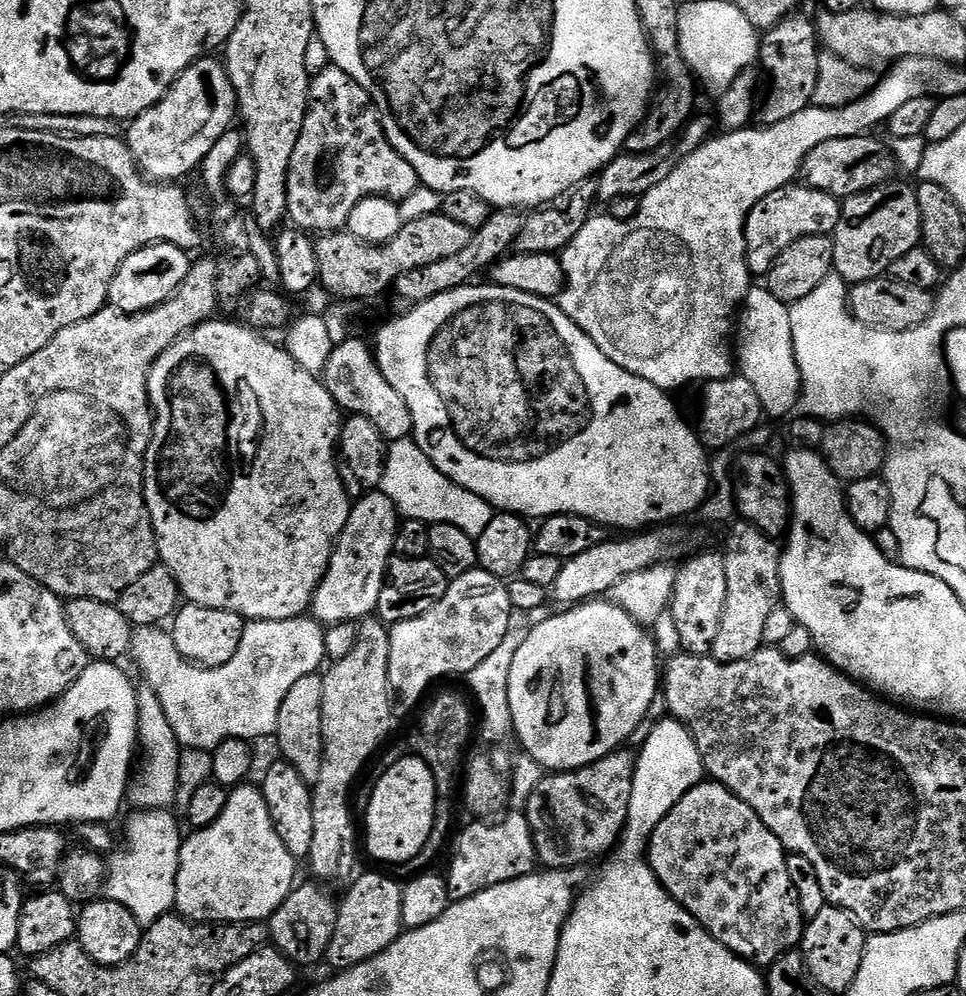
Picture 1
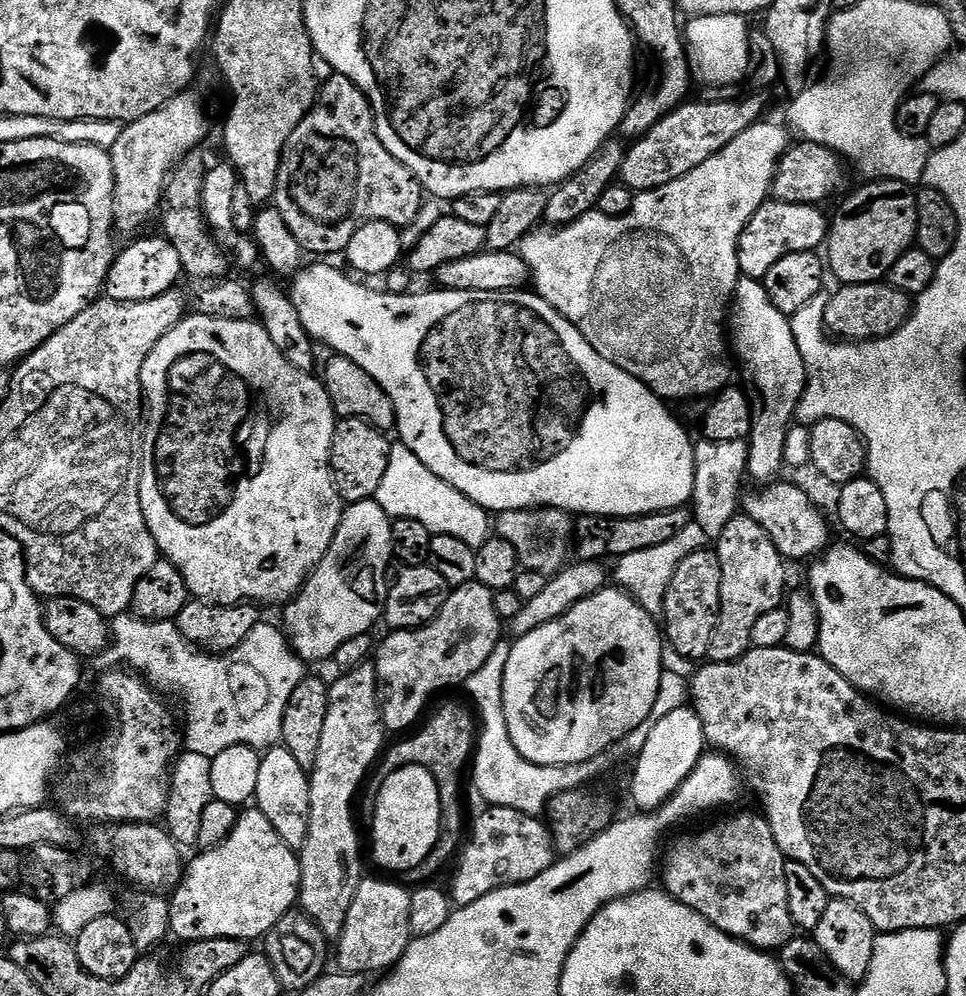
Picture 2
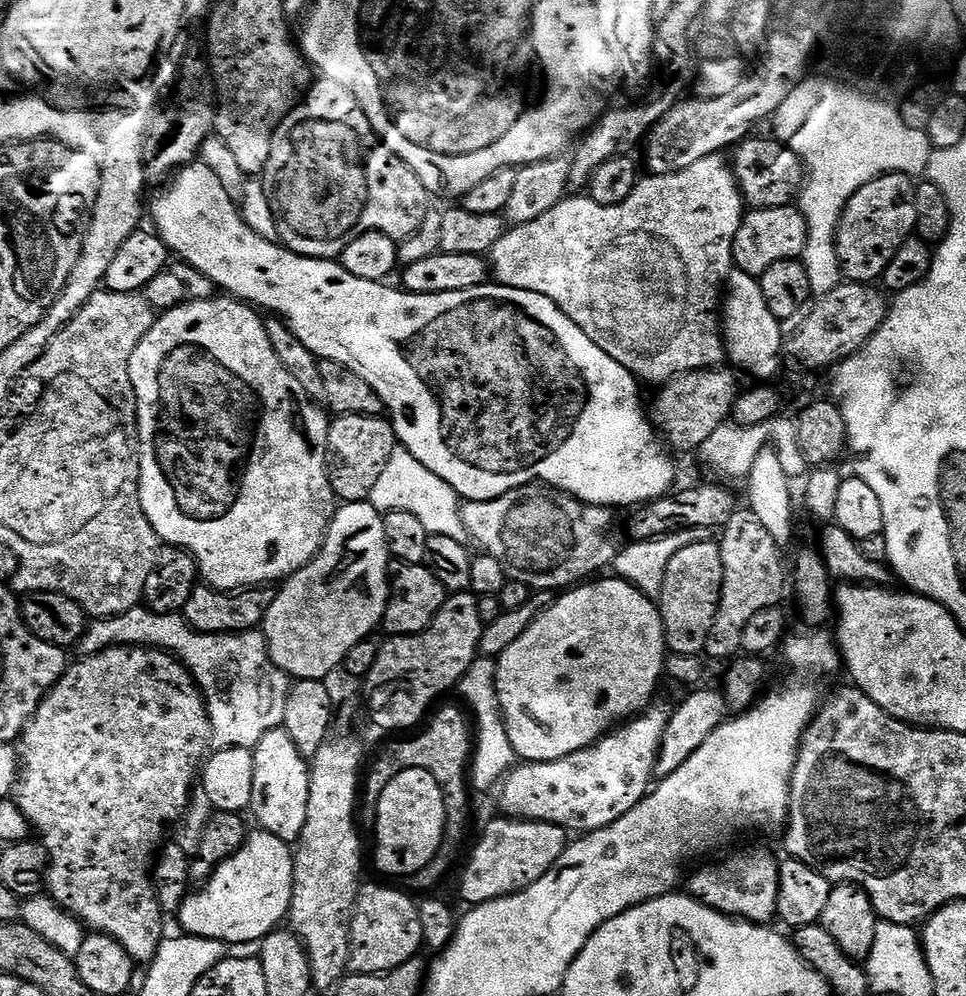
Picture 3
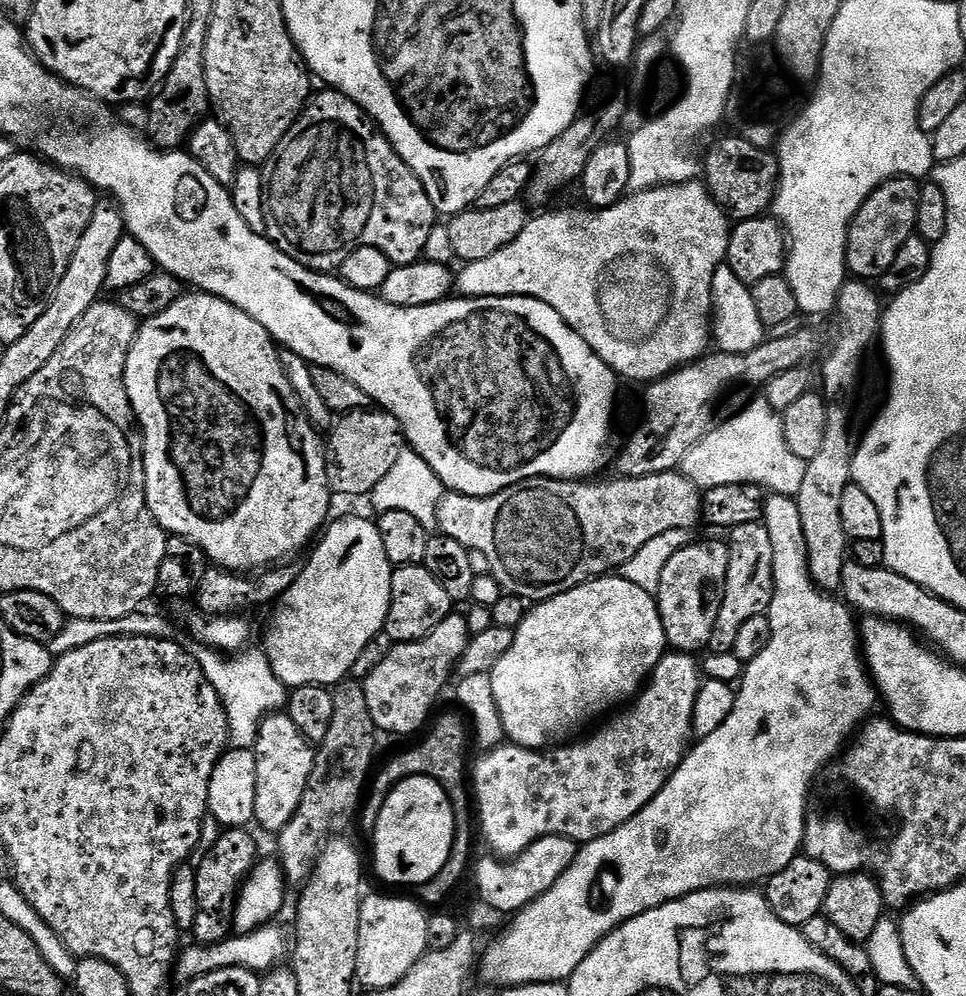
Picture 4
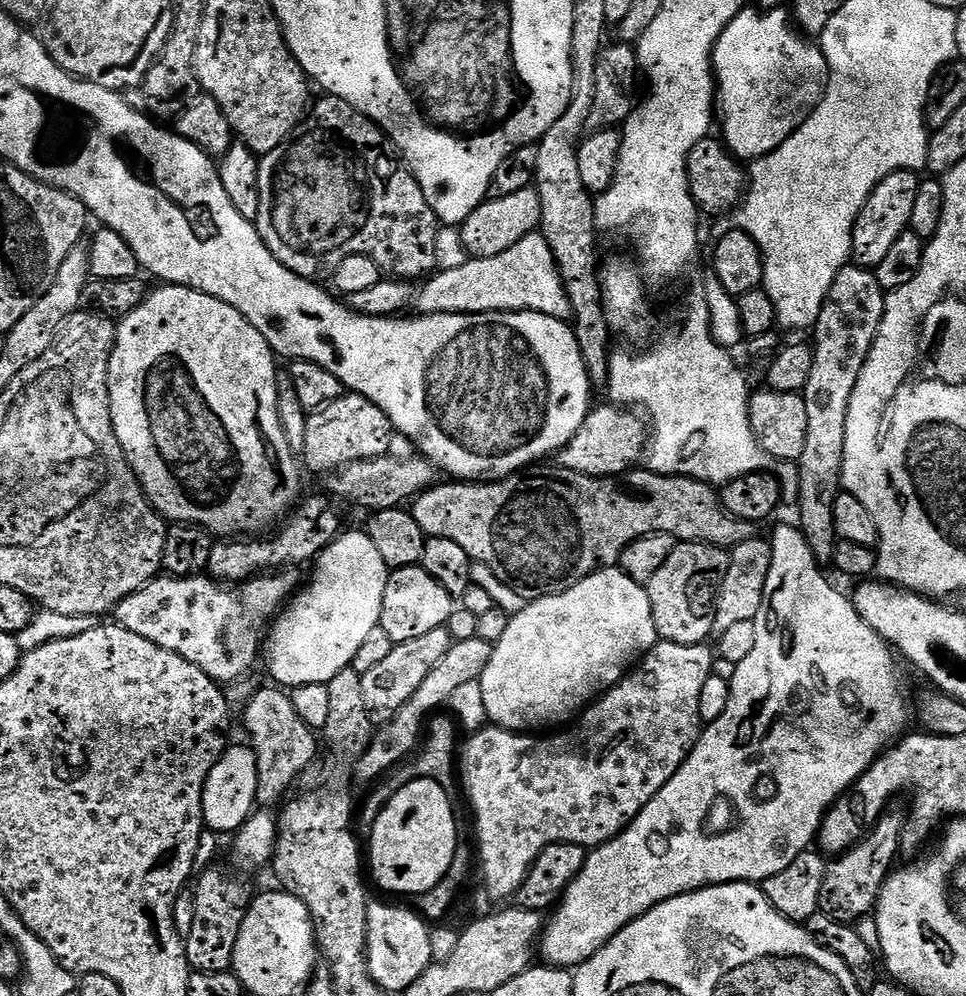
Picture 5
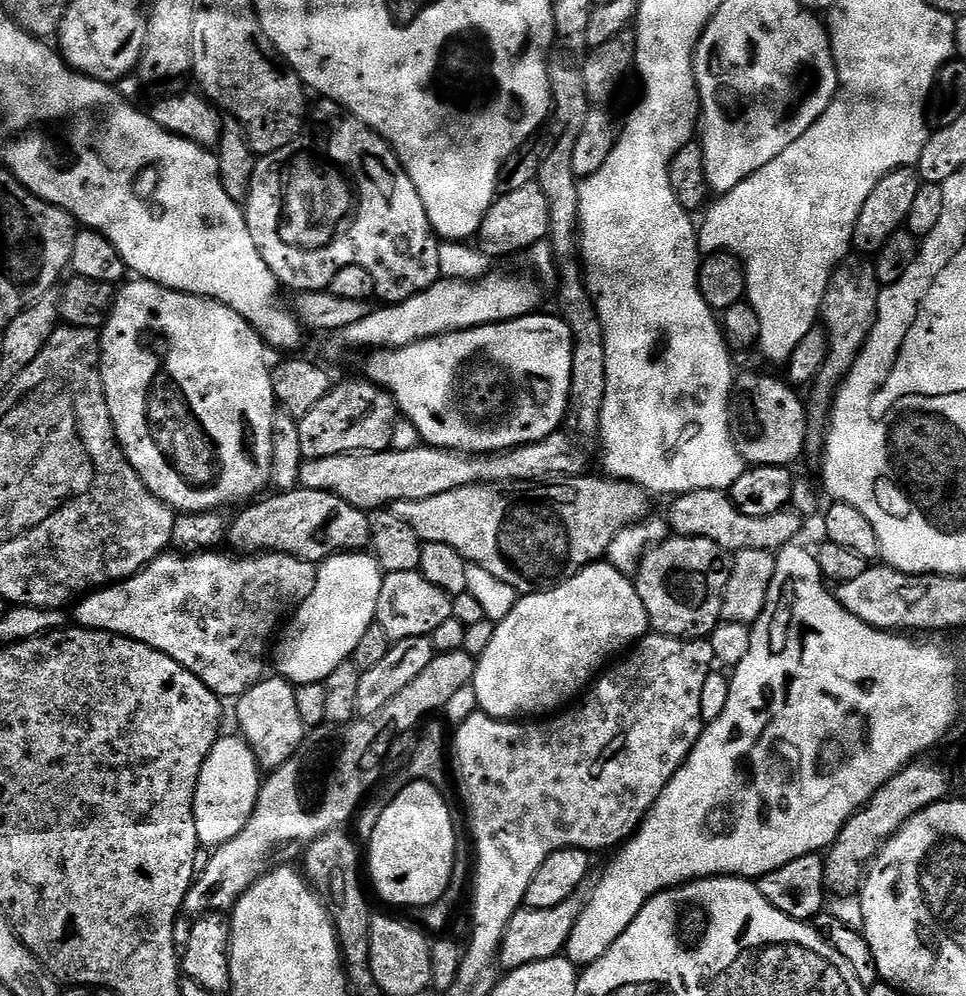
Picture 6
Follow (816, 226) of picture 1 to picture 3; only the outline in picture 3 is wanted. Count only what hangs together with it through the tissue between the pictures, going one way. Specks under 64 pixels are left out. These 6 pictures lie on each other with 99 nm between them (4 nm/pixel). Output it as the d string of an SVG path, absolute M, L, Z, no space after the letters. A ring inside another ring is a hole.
M799 207L758 208L749 211L738 226L732 247L732 262L739 271L758 278L766 274L770 266L787 260L800 260L807 252L808 227Z

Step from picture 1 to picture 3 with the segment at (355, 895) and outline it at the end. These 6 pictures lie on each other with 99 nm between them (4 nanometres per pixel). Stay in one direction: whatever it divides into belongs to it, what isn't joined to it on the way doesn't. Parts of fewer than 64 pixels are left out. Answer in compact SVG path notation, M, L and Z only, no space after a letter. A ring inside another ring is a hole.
M365 883L356 900L356 913L352 915L350 934L349 969L355 974L383 974L402 966L407 960L417 959L419 948L424 944L422 922L417 901L407 891L396 888L383 888L380 884Z

